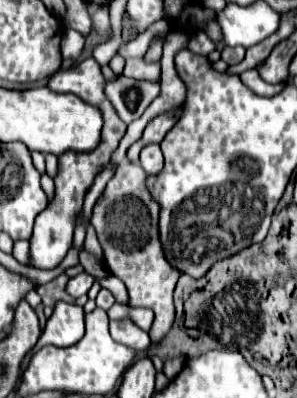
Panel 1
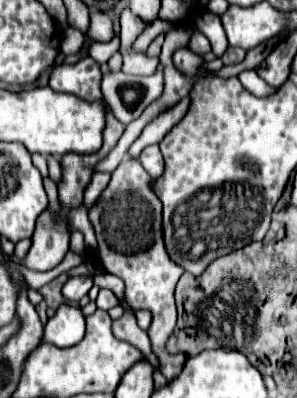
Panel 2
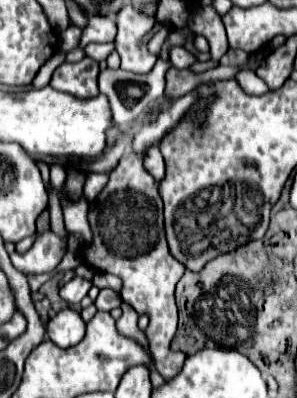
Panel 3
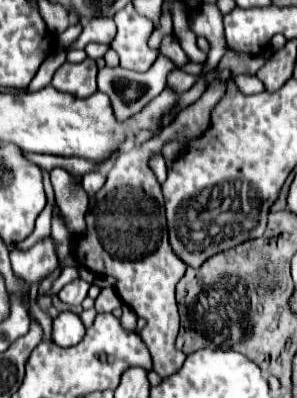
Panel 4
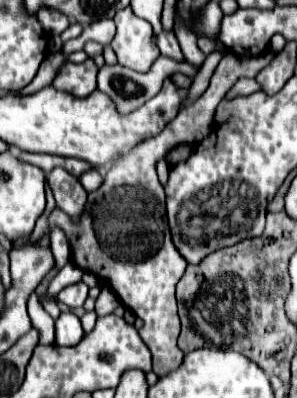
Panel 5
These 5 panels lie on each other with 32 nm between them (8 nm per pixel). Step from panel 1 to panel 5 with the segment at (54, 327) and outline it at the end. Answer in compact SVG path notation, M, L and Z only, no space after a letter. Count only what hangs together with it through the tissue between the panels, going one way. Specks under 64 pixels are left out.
M62 312L56 320L56 344L58 346L74 346L82 340L84 330L80 318L72 312Z

